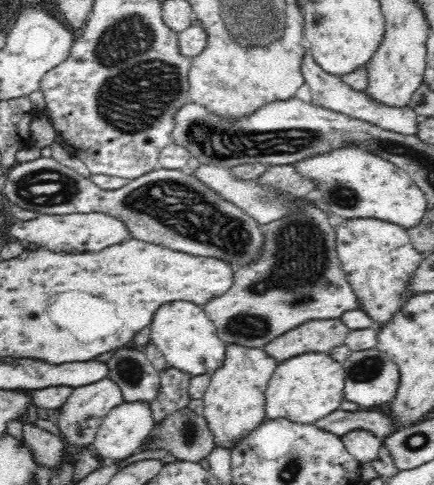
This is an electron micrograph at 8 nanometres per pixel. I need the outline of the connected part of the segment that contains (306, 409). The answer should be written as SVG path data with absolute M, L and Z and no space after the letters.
M307 352L298 356L288 357L288 360L280 361L266 382L262 393L262 401L265 407L265 416L276 420L277 417L295 421L297 424L313 424L334 410L340 410L340 403L345 400L344 380L346 370L342 363L332 359L328 353Z

